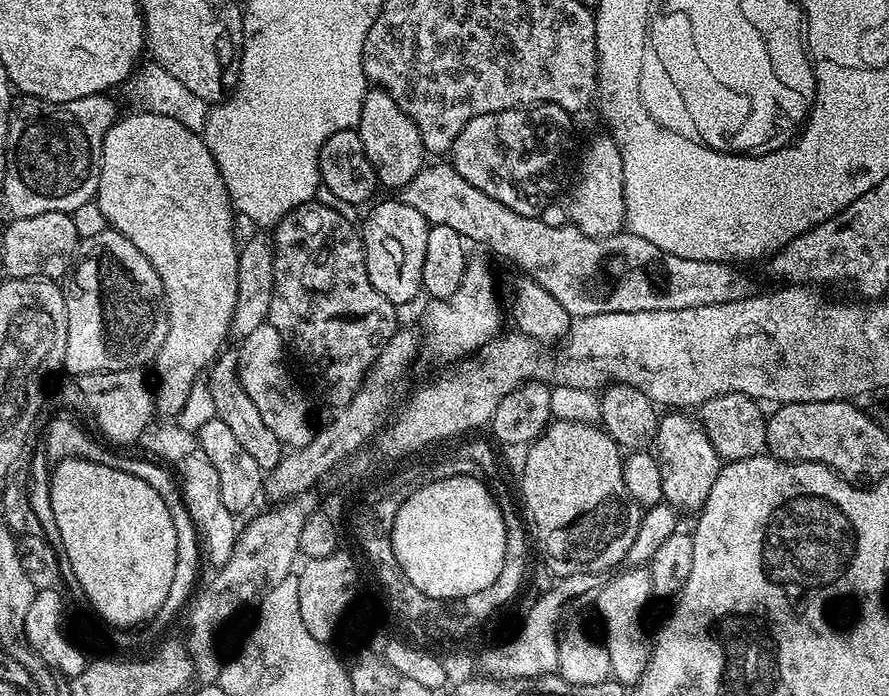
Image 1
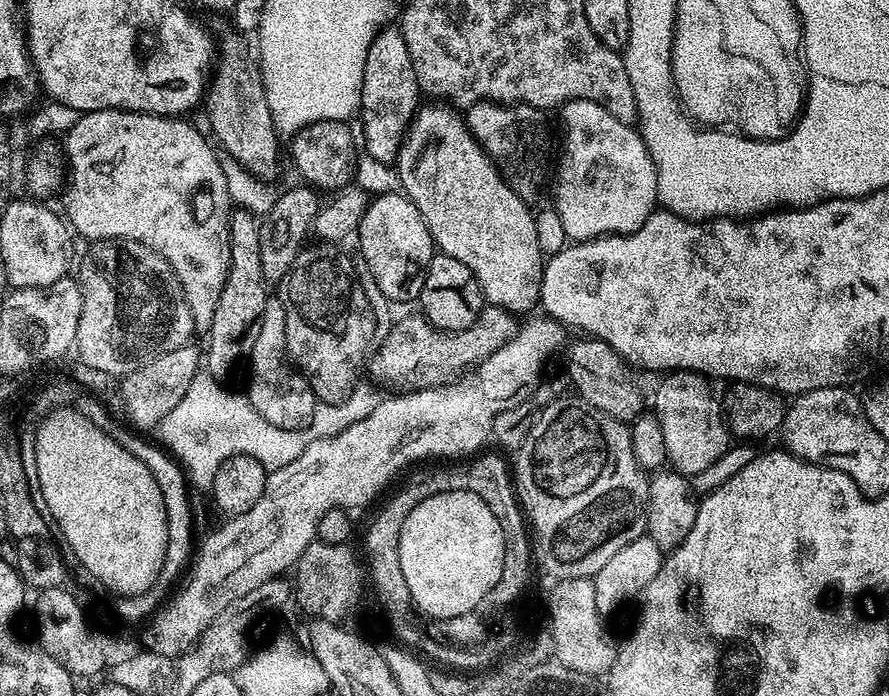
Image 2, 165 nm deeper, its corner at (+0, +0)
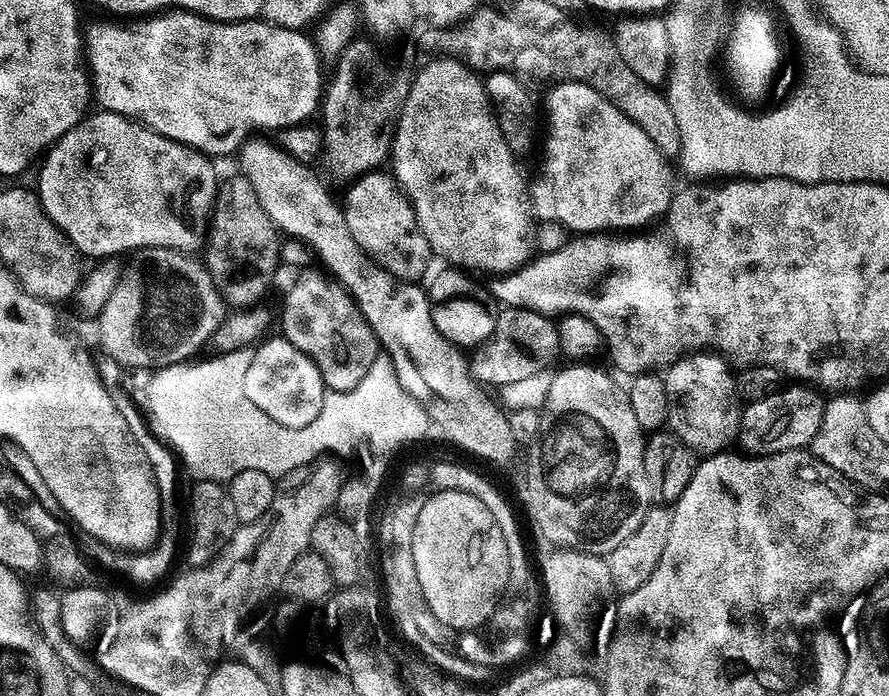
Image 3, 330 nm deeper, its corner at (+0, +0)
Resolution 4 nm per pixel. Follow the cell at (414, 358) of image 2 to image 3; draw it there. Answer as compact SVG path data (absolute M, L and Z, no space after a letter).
M505 307L503 311L496 317L496 331L470 356L471 374L481 386L519 382L547 369L561 351L557 325L549 317L529 308Z

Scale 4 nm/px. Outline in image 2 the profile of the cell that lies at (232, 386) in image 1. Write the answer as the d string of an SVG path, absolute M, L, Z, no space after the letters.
M247 210L233 211L231 218L228 281L222 290L222 298L218 298L218 310L214 312L212 325L206 330L206 336L212 339L208 352L206 348L206 368L217 378L224 378L224 375L239 362L243 352L244 355L251 353L251 339L240 339L244 335L247 337L255 329L260 317L264 314L264 303L270 299L269 285L264 279L260 253L261 221Z

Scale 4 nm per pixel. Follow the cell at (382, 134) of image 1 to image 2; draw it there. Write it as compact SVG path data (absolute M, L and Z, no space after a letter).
M385 26L380 29L374 42L370 42L370 50L366 54L362 90L360 91L358 120L364 123L362 144L363 147L365 144L370 159L377 160L380 164L388 164L388 166L395 165L404 136L408 132L408 125L412 123L412 118L416 115L421 104L422 93L418 86L418 78L414 74L414 62L410 56L410 50L406 48L404 35L400 32L399 27Z

